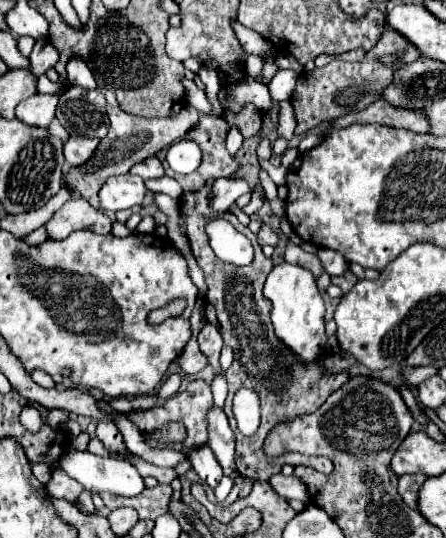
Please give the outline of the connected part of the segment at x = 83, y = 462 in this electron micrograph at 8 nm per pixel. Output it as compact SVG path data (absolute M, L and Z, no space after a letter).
M74 451L74 453L64 453L60 457L60 467L66 471L68 477L82 483L82 487L90 493L108 491L108 493L116 493L116 495L124 495L124 497L136 497L146 487L138 469L130 461L118 459L118 457L98 457L88 451Z

